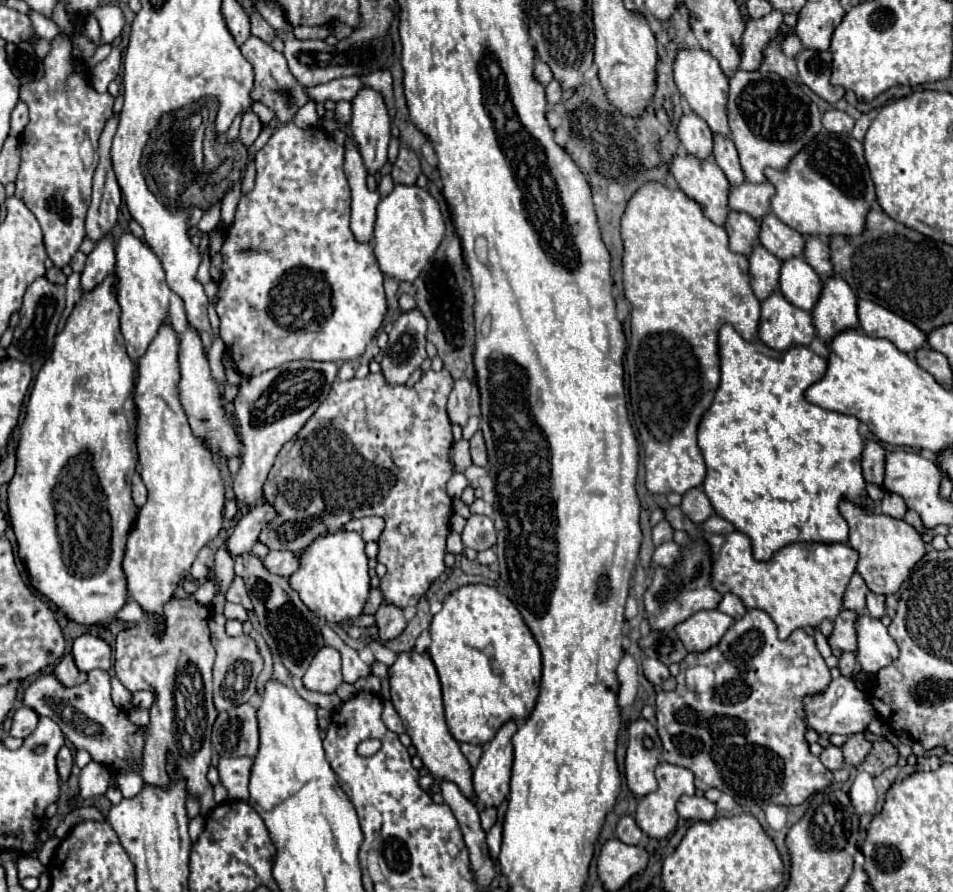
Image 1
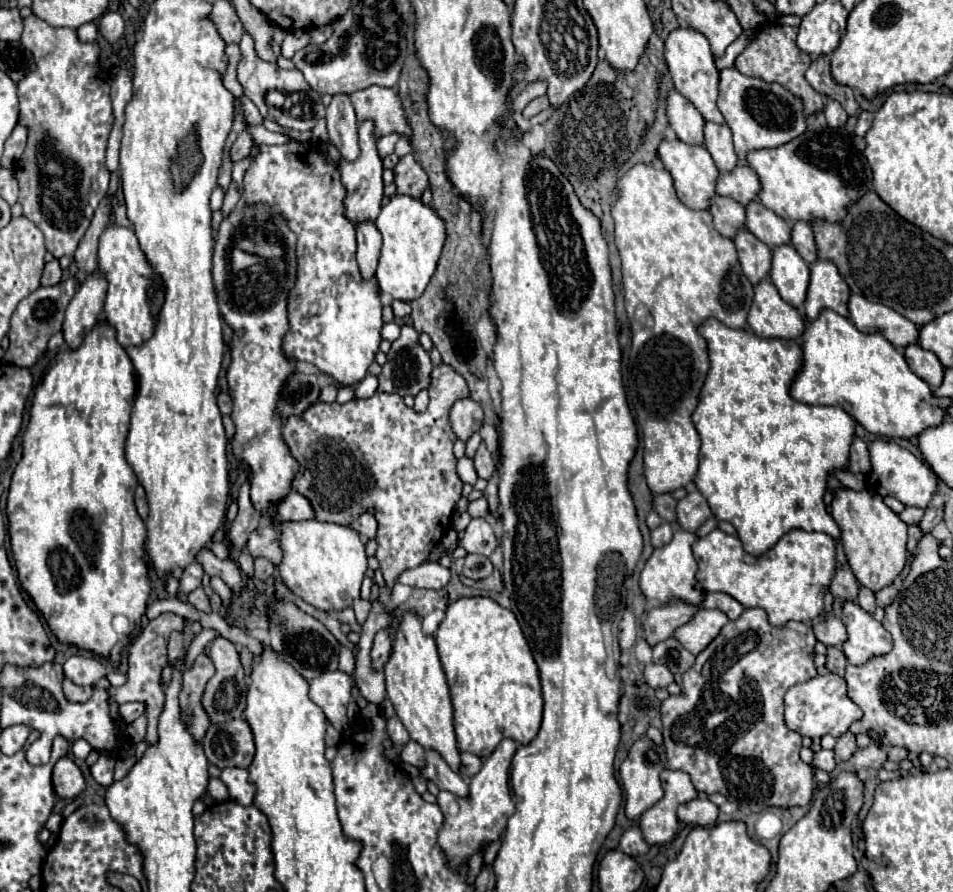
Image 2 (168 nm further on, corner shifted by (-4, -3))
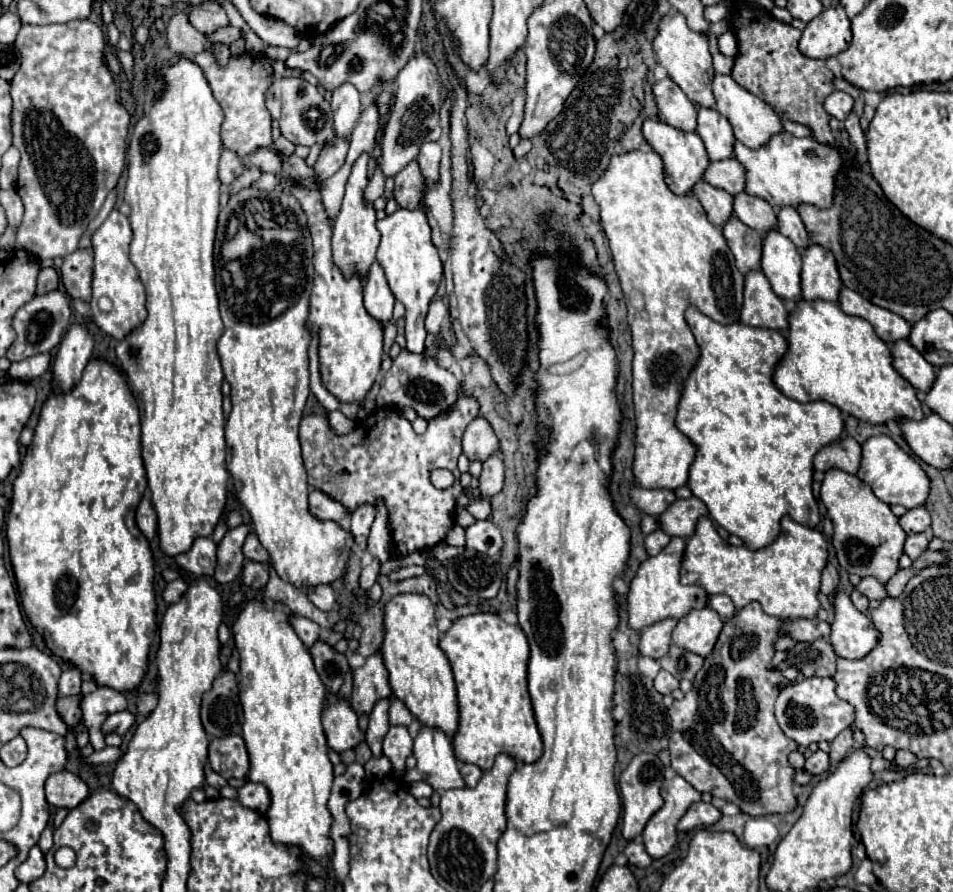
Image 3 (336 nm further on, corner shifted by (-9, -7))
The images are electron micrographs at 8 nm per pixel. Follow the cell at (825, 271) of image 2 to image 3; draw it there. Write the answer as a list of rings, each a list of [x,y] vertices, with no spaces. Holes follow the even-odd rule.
[[[809,244],[803,254],[803,268],[801,268],[801,290],[807,300],[811,296],[823,296],[823,300],[837,302],[841,280],[837,272],[837,264],[833,254],[819,244]]]

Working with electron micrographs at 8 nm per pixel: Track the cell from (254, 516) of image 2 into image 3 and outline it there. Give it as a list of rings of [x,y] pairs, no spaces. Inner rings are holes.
[[[243,524],[243,526],[237,526],[233,530],[229,530],[223,540],[217,544],[217,566],[215,566],[215,574],[213,578],[219,582],[219,584],[229,584],[233,582],[241,568],[243,568],[243,542],[249,534],[251,526],[249,524]]]

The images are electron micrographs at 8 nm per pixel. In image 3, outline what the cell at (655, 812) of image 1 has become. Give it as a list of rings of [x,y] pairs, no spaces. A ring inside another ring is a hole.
[[[681,776],[663,780],[661,796],[665,804],[653,814],[643,830],[643,842],[651,858],[663,858],[671,852],[677,842],[677,822],[693,802],[701,800],[701,792]]]

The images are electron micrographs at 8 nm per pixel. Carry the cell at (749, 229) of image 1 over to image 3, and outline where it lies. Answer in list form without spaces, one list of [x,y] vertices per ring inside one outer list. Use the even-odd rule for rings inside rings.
[[[699,180],[693,186],[693,194],[701,202],[707,218],[715,226],[721,226],[723,222],[727,222],[731,218],[731,214],[733,214],[733,196],[727,194],[725,190],[715,188],[715,186],[707,184],[705,180]]]

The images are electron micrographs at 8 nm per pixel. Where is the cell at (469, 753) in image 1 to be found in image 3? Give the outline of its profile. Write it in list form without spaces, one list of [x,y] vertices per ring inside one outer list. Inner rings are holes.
[[[463,764],[463,768],[461,768],[461,776],[463,776],[463,780],[465,780],[465,784],[467,784],[469,788],[473,788],[473,786],[479,782],[481,774],[483,774],[481,768],[475,766],[475,764]]]

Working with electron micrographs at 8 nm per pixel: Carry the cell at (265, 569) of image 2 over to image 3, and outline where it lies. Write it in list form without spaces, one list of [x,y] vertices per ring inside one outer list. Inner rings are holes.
[[[247,562],[243,566],[243,584],[249,588],[263,588],[267,584],[267,566],[259,562]]]

